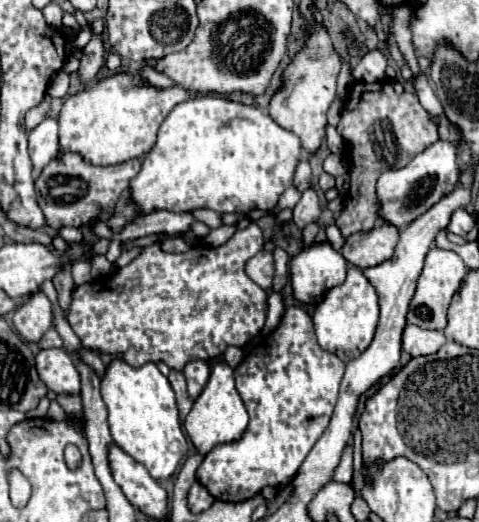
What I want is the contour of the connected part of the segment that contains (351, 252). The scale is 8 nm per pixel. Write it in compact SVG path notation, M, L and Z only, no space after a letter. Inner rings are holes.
M388 222L378 224L370 232L358 232L346 238L340 254L356 268L378 266L394 254L400 230Z

